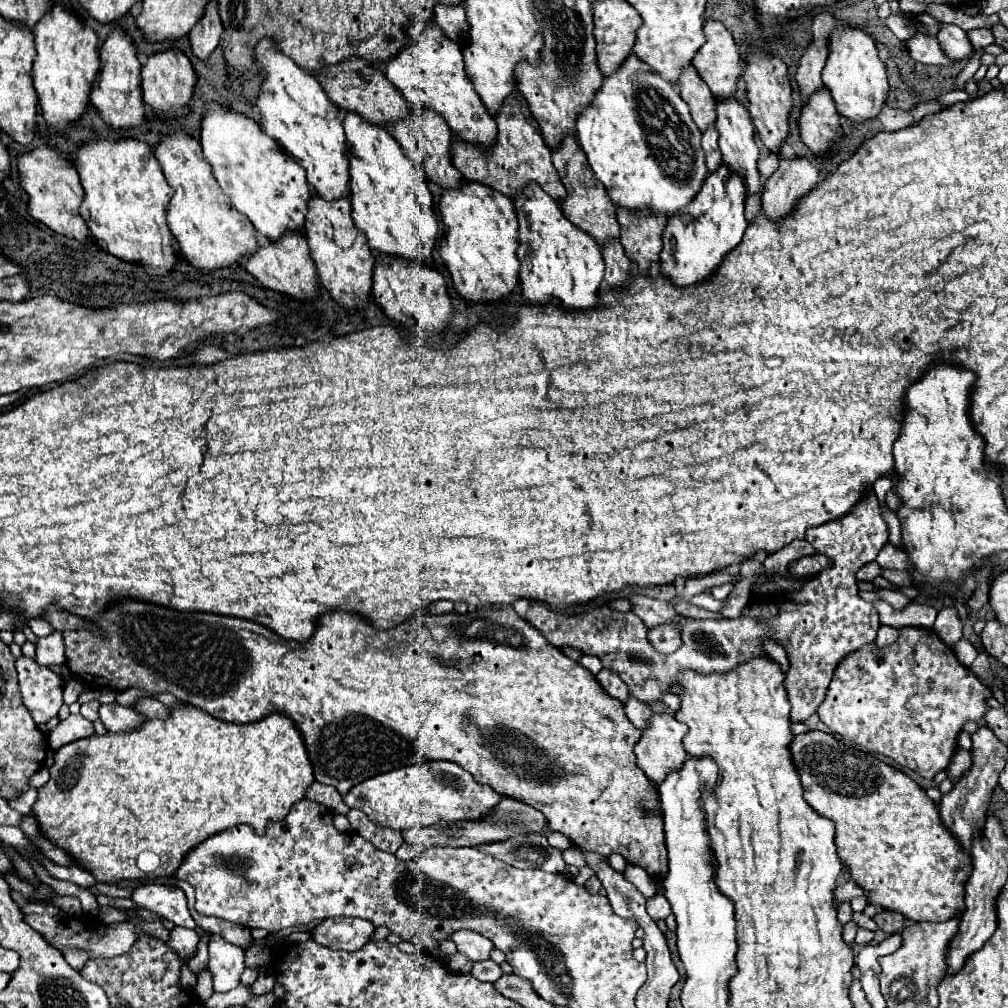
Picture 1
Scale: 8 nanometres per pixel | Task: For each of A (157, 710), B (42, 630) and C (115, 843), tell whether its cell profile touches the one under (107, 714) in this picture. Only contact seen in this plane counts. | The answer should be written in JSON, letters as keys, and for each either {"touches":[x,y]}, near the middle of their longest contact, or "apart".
{"A":{"touches":[137,711]},"B":"apart","C":{"touches":[125,730]}}

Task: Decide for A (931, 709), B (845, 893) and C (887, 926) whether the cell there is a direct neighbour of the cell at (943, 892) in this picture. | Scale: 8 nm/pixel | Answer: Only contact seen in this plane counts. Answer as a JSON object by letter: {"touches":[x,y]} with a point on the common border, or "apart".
{"A":{"touches":[841,738]},"B":{"touches":[858,885]},"C":{"touches":[896,910]}}

